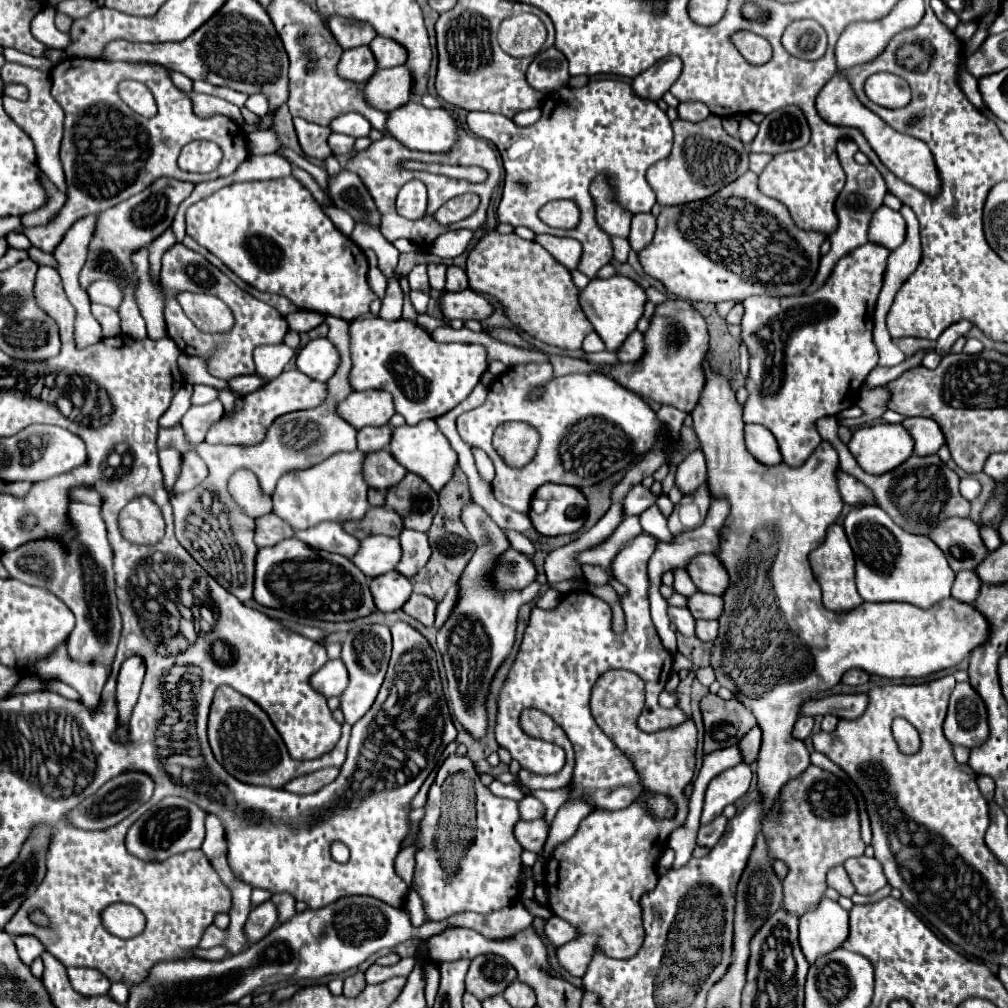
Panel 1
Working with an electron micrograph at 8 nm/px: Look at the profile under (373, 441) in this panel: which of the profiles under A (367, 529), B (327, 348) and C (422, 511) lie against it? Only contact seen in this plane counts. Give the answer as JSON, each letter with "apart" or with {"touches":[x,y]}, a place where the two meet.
{"A":"apart","B":"apart","C":"apart"}

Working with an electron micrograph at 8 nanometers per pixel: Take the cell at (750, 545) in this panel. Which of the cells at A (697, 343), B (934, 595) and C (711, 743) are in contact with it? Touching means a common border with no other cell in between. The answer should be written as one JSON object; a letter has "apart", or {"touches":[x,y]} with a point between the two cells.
{"A":{"touches":[704,381]},"B":{"touches":[907,602]},"C":{"touches":[747,708]}}

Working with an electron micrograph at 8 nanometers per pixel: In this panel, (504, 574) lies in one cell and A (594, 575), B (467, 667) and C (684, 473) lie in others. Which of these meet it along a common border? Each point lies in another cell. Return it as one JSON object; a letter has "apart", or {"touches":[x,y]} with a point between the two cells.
{"A":"apart","B":{"touches":[494,583]},"C":"apart"}

